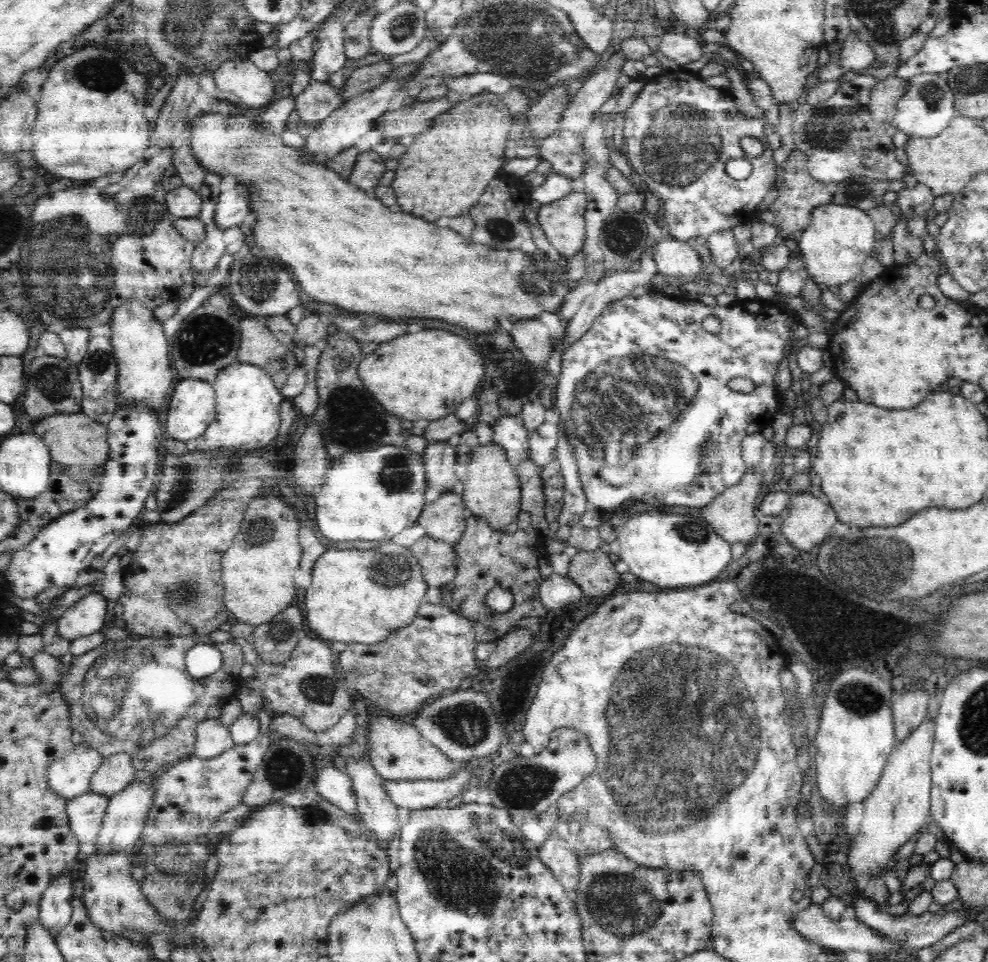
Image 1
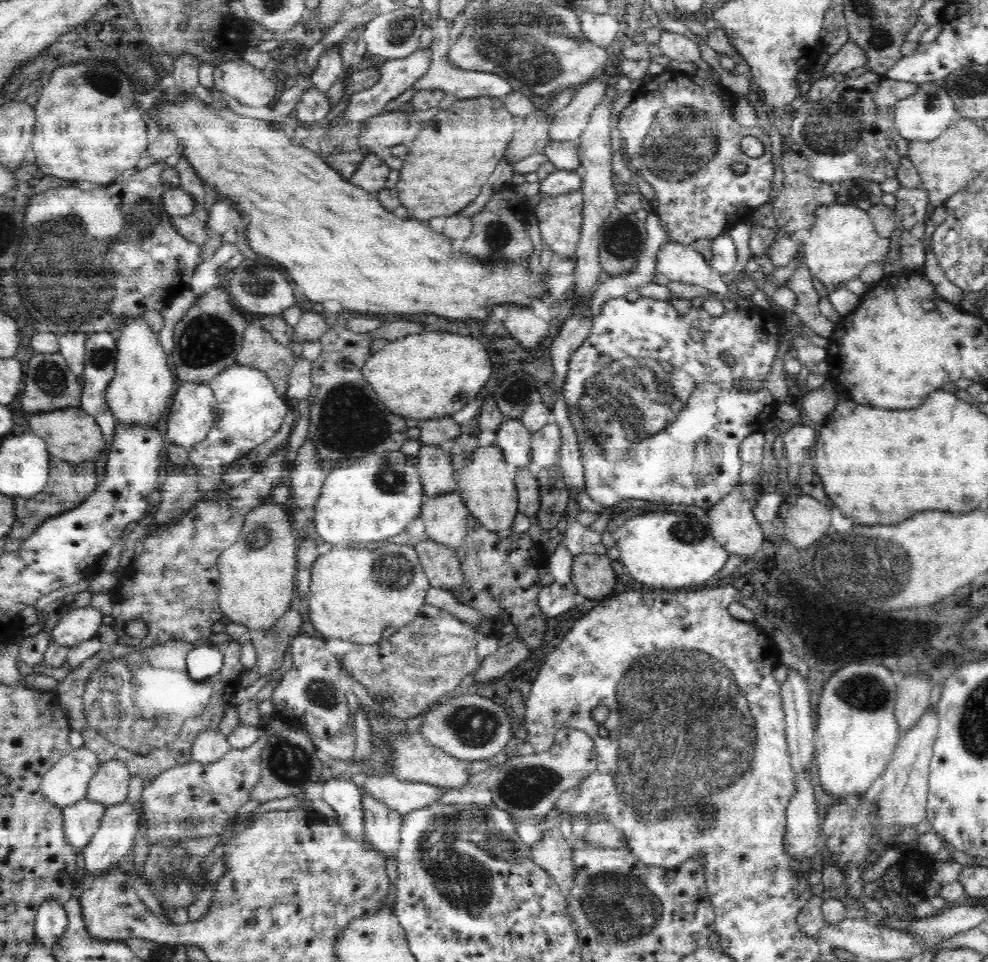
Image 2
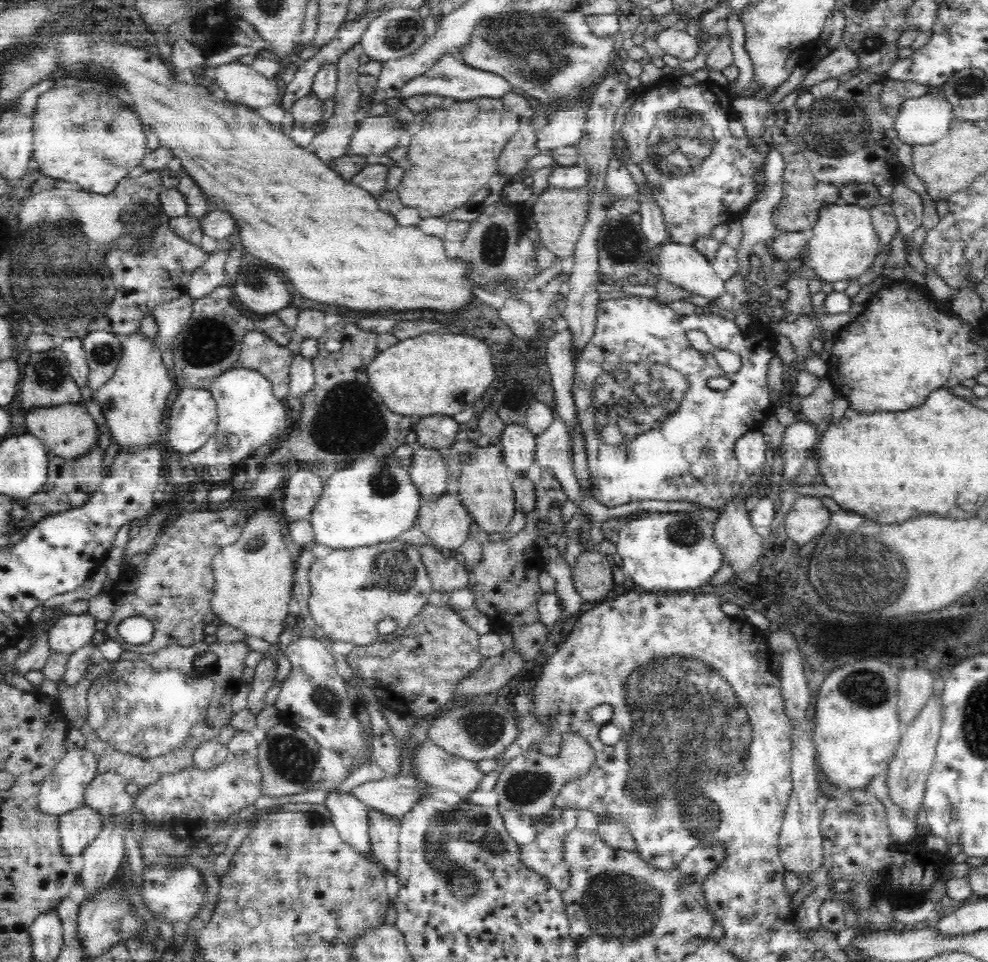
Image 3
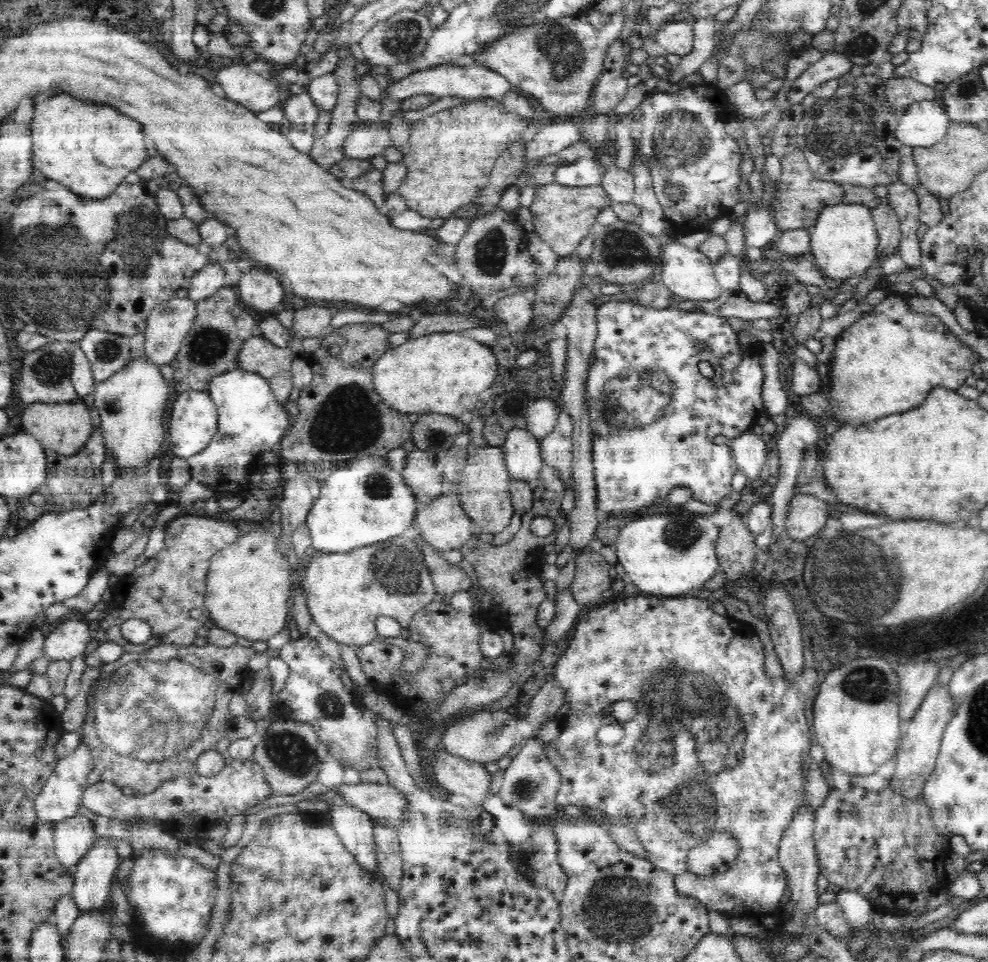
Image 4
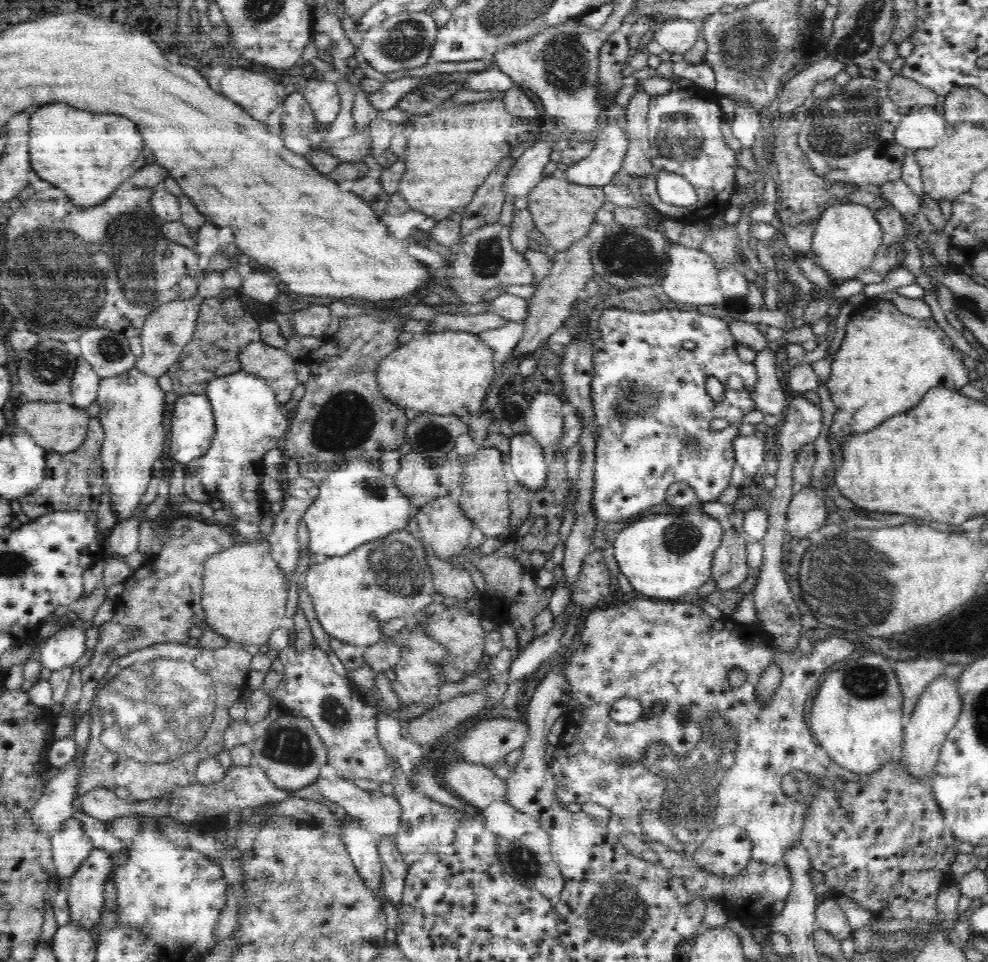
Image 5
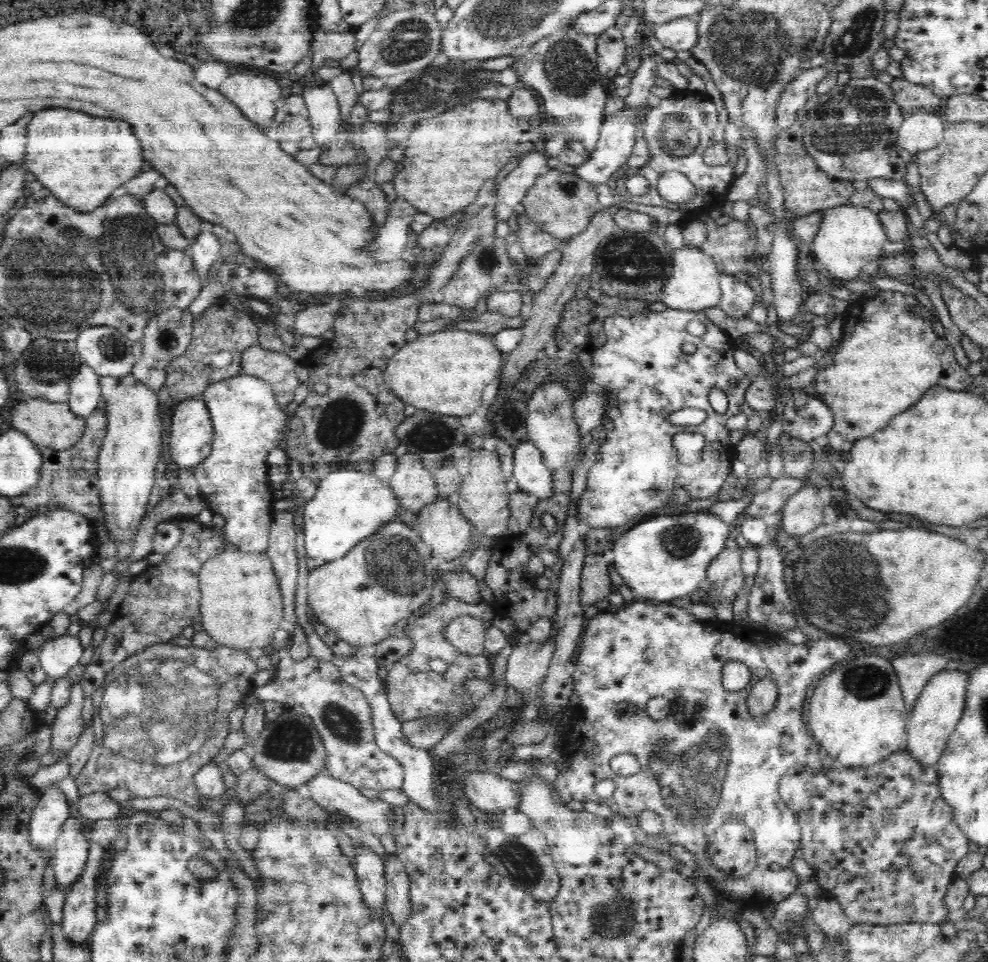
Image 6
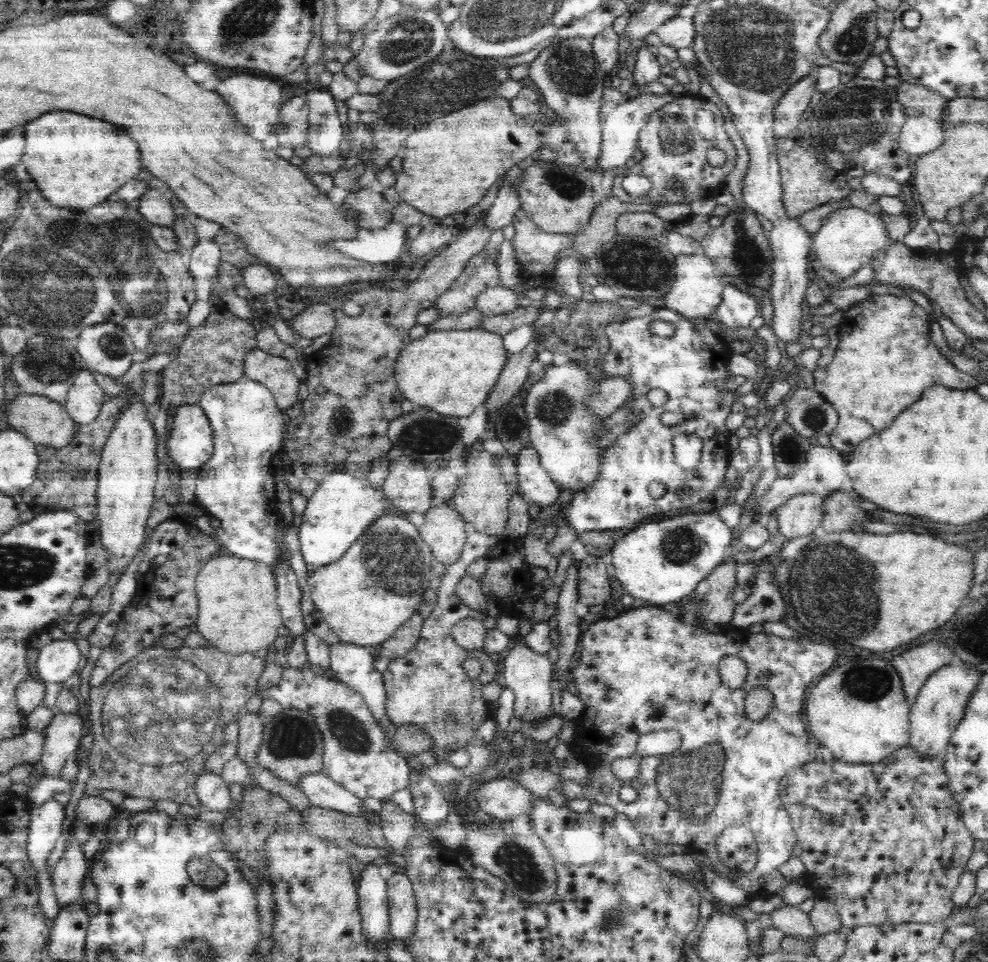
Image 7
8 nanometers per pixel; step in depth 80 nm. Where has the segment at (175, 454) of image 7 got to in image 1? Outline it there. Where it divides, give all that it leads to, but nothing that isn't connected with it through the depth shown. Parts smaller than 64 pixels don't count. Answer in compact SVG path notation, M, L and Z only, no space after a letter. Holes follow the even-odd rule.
M200 378L177 379L165 406L167 409L166 436L188 443L203 436L216 420L216 393L212 383Z

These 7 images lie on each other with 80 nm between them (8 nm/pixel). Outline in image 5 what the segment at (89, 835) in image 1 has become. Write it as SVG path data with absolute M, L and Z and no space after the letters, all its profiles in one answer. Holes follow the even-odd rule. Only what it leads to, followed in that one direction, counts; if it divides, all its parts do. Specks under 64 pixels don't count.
M70 818L60 826L60 830L51 837L55 875L57 878L70 878L94 848L92 840L84 835L82 823Z

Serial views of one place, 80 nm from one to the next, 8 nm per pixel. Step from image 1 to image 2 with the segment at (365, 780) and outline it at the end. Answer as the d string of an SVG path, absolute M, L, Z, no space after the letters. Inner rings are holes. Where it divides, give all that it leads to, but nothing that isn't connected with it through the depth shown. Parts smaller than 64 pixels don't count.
M361 792L365 840L386 859L397 856L403 815L372 798L367 792Z

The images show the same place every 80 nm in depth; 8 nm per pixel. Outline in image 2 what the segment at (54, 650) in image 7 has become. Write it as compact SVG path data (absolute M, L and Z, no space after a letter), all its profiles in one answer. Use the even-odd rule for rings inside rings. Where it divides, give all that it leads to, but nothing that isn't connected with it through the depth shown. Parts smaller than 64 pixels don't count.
M90 604L68 611L52 628L51 640L62 646L76 646L96 637L104 615Z

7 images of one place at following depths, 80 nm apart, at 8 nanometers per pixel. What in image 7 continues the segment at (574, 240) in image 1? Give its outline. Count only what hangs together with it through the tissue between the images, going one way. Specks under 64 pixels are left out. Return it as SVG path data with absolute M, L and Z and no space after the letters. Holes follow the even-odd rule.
M534 161L528 166L517 184L517 193L521 209L535 222L538 228L552 234L574 234L585 226L592 216L594 207L597 205L596 198L592 194L592 179L588 170L580 172L578 166L558 166L554 162Z

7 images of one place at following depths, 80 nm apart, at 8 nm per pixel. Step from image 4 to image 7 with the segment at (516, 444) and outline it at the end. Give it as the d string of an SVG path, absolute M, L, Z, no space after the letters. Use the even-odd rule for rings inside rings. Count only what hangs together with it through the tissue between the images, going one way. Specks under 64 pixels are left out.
M532 446L518 454L517 478L520 496L540 508L555 504L562 494L550 474L540 465L538 452Z

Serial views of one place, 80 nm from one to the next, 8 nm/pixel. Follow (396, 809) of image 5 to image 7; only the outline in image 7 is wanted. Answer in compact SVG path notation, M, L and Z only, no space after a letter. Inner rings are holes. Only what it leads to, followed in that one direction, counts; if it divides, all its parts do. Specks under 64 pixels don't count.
M323 772L302 775L295 785L306 793L311 806L332 809L364 818L367 818L368 812L369 814L375 812L375 810L366 808L363 800L360 800L355 794L352 794L347 788Z

